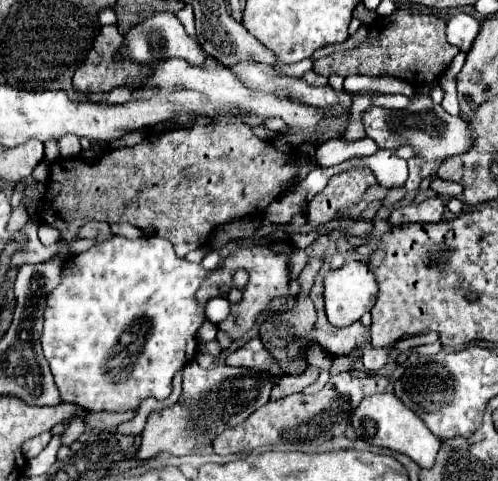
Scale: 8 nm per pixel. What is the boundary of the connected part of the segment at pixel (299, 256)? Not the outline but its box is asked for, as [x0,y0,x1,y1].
[289,247,307,279]

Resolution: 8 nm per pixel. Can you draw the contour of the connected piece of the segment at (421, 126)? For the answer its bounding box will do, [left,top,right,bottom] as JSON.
[363,95,475,161]

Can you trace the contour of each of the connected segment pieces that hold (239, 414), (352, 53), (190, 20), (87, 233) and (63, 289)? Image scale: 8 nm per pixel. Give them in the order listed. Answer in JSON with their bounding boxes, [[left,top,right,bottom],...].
[[137,361,273,459],[313,9,459,91],[177,5,195,37],[77,221,111,241],[41,235,211,411]]

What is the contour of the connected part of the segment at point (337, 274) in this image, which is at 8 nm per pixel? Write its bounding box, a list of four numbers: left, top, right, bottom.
[323,261,377,327]

